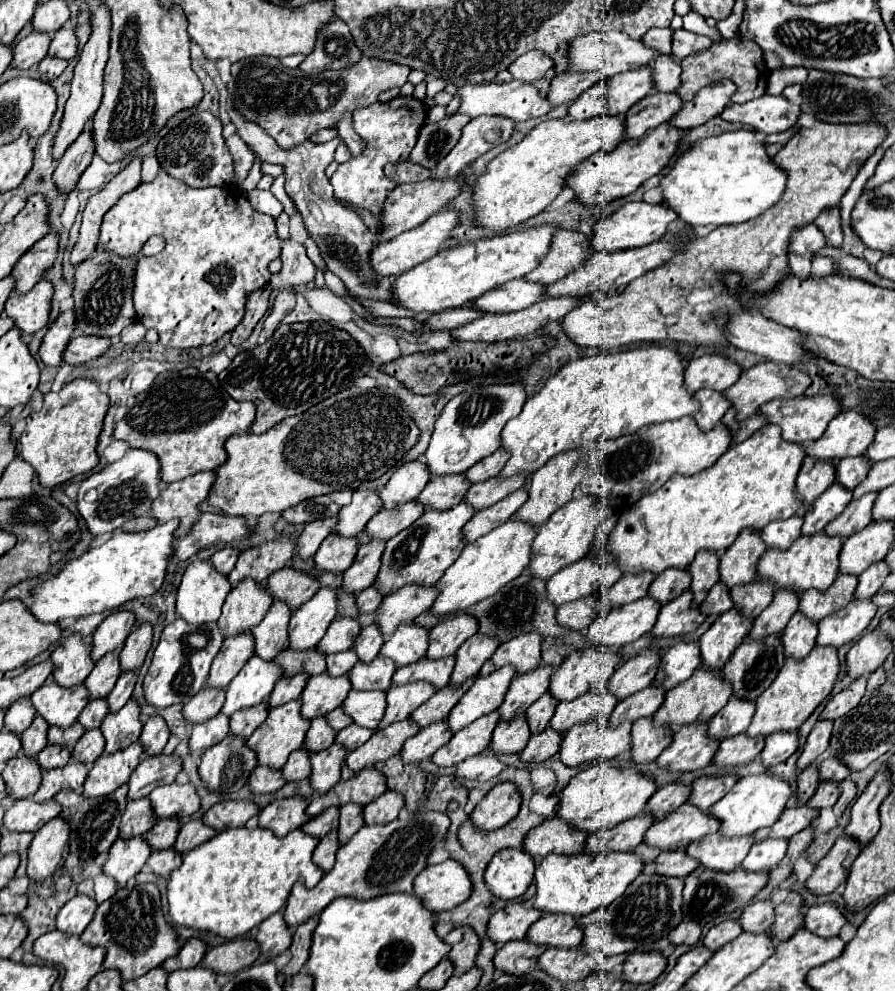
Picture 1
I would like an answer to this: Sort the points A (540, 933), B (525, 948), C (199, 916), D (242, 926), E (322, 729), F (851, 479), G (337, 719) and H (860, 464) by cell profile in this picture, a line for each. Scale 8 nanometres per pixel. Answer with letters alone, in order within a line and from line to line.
A
B
C D
E
F H
G

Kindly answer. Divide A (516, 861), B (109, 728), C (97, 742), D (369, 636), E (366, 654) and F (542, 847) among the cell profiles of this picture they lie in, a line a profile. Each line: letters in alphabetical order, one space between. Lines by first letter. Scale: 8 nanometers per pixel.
A
B
C
D E
F

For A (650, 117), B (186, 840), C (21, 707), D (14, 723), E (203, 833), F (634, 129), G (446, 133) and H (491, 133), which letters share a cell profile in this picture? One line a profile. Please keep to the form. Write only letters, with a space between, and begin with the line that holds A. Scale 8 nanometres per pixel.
A F
B E
C D
G
H

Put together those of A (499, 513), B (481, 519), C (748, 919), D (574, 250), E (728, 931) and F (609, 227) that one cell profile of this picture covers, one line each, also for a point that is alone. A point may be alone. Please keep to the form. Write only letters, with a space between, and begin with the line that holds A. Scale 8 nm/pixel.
A B
C
D
E
F

